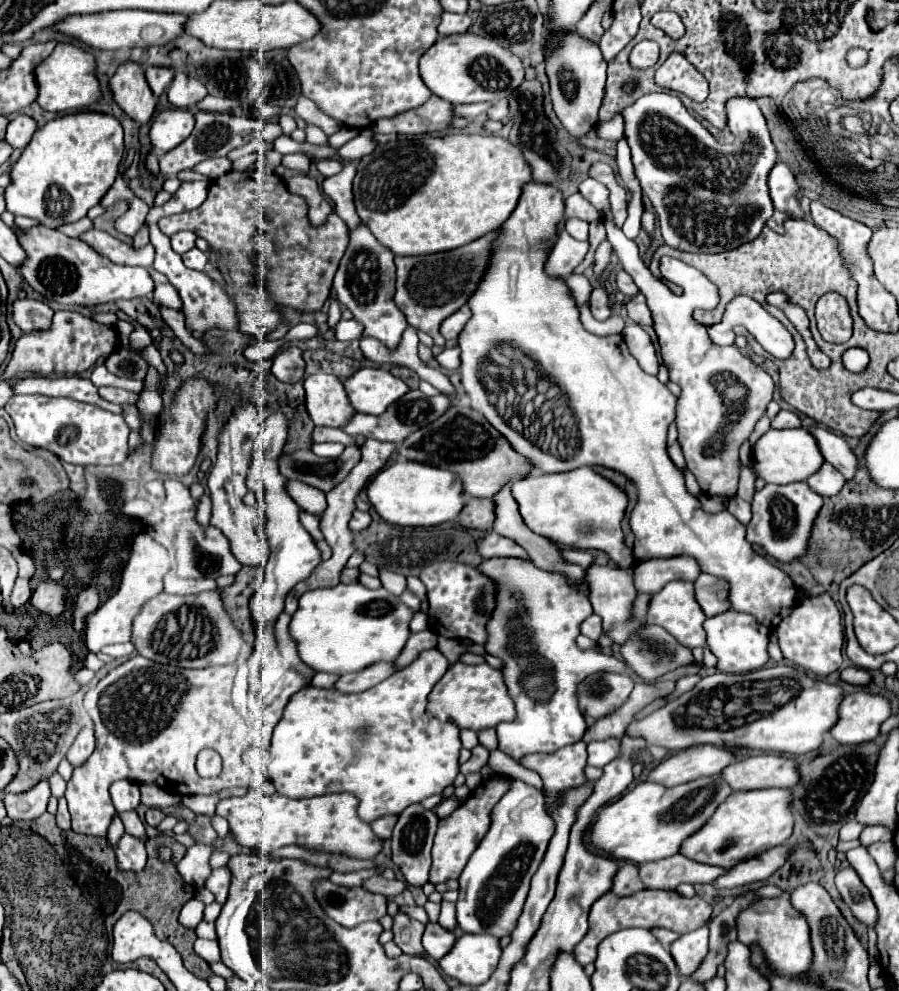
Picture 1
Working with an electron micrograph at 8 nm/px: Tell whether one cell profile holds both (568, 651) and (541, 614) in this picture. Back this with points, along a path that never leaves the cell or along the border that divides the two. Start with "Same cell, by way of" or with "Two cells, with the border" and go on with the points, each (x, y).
Same cell, by way of (547, 636)

